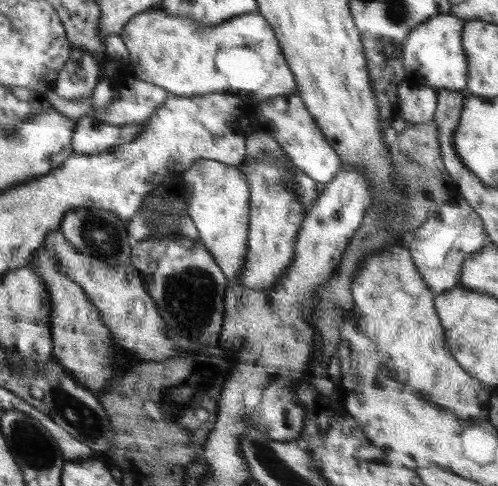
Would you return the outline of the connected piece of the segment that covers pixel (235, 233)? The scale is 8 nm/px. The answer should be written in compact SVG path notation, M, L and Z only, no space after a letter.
M208 159L193 161L183 174L187 190L187 213L198 229L200 242L214 257L229 285L240 279L247 254L249 186L238 166Z

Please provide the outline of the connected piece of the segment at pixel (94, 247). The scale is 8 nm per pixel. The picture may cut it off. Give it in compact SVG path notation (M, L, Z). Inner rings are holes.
M78 209L68 213L60 229L67 236L68 242L88 258L98 259L110 266L127 268L131 260L131 246L128 242L126 221L108 210Z

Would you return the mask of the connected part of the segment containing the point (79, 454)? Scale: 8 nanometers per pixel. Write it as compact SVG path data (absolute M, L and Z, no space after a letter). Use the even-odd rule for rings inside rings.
M30 406L30 410L21 410L21 412L28 414L30 418L34 418L34 420L40 422L48 430L60 448L66 462L78 459L85 460L86 458L95 458L98 456L86 443L79 442L70 432L63 430L63 427L60 427L59 423L56 423L52 417L38 411L37 408Z

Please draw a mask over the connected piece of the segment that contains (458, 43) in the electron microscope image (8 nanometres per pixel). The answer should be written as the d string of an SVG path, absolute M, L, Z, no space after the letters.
M441 14L410 30L400 51L403 79L418 87L465 92L468 82L468 60L462 46L465 22L452 14Z

